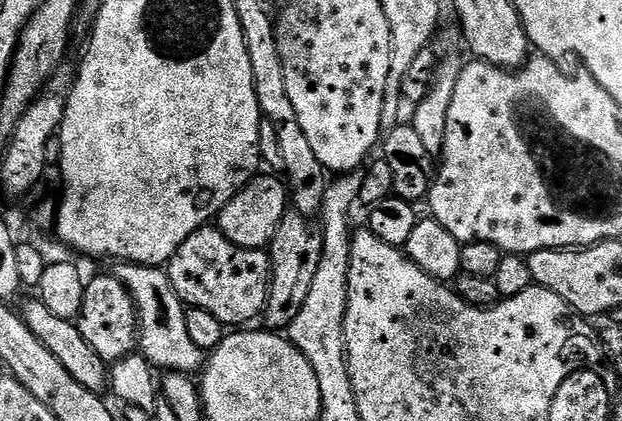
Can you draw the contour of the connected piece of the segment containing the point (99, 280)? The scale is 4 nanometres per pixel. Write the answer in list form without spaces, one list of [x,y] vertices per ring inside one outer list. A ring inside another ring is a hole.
[[[113,274],[91,275],[87,279],[84,306],[80,306],[76,323],[80,334],[84,334],[84,342],[88,342],[88,346],[92,346],[104,361],[122,360],[138,347],[138,311],[134,299]]]

